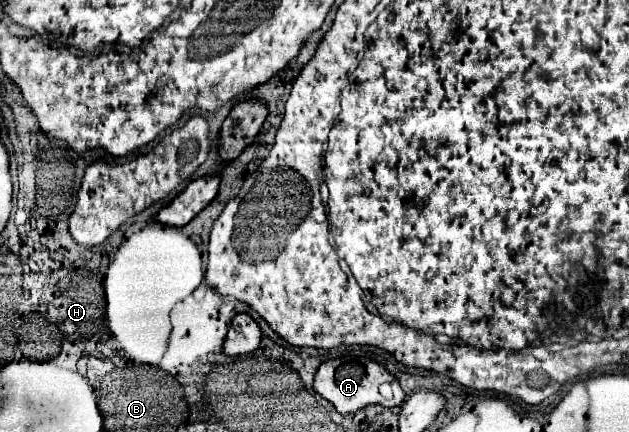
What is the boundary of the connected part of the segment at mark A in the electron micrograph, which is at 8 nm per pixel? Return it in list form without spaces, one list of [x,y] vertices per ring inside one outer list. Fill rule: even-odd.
[[[341,356],[341,358],[333,358],[333,360],[327,360],[319,366],[317,374],[315,374],[315,384],[313,388],[323,396],[327,398],[341,414],[353,414],[357,412],[359,408],[367,406],[367,404],[381,404],[381,406],[399,406],[401,400],[405,400],[405,394],[401,390],[401,384],[399,380],[379,362],[363,356],[363,358],[351,358],[351,356]],[[383,382],[391,382],[393,384],[393,398],[391,400],[385,400],[381,394],[379,394],[379,384]]]

